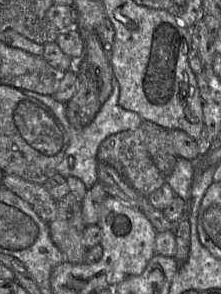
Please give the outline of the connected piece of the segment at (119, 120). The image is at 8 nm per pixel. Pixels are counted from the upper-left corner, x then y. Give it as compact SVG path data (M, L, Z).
M114 79L112 81L113 90L109 98L101 105L98 113L96 114L93 121L82 128L77 128L73 126L66 114L67 104L55 100L50 95L42 95L33 91L22 90L23 94L35 98L45 104L51 109L55 117L60 121L64 130L68 135L68 147L65 154L57 167L57 173L59 173L64 178L69 176L74 176L80 179L87 190L91 189L95 183L98 182L98 172L97 172L97 153L100 144L109 136L114 134L128 131L136 130L140 127L144 121L137 113L132 111L127 111L123 109L119 103L119 84Z

